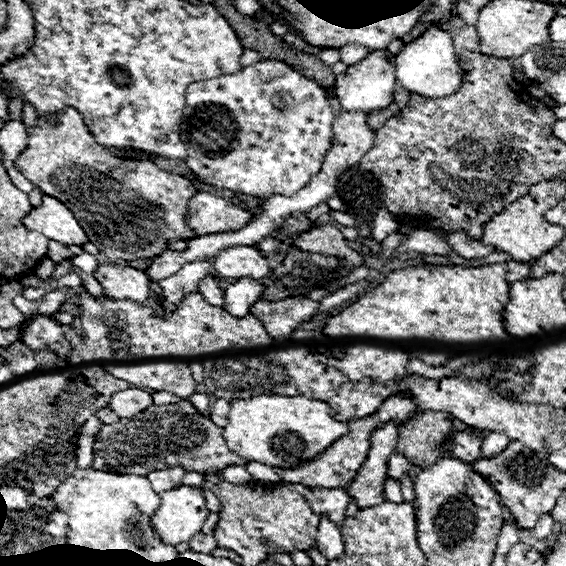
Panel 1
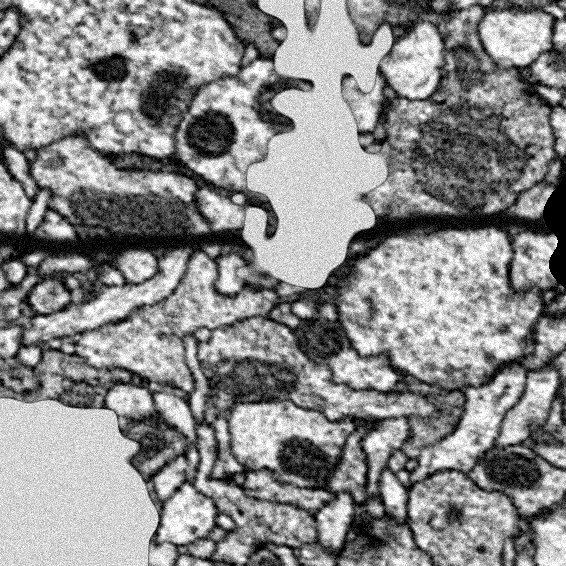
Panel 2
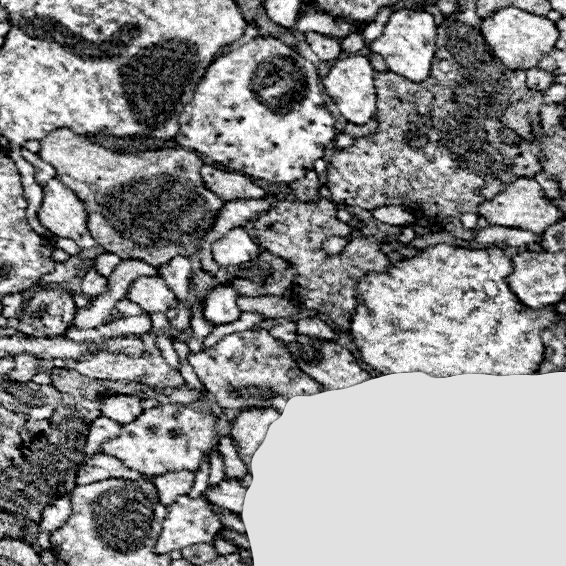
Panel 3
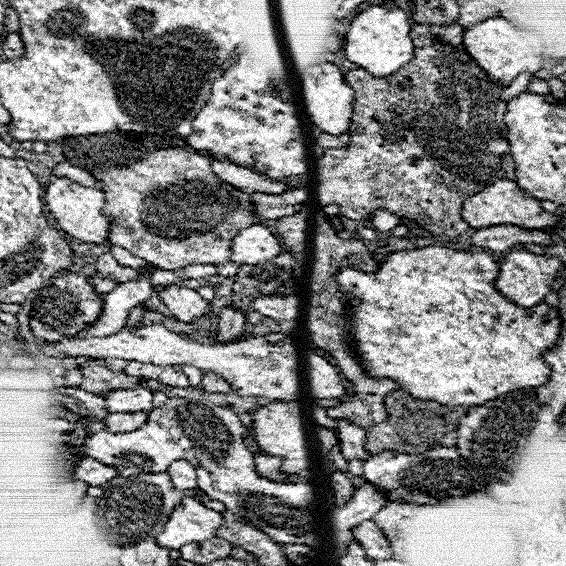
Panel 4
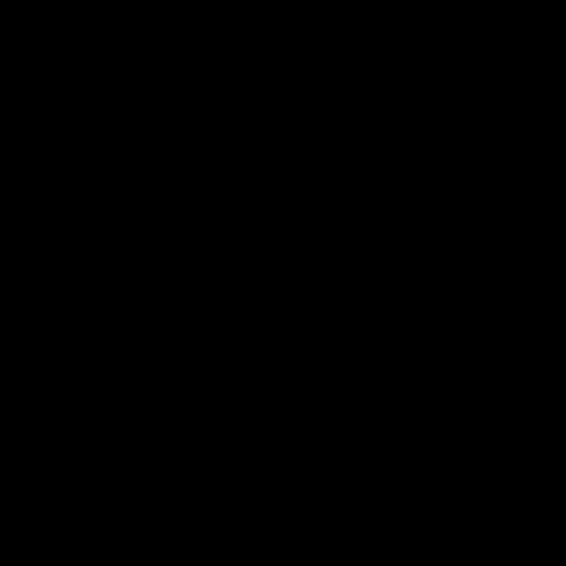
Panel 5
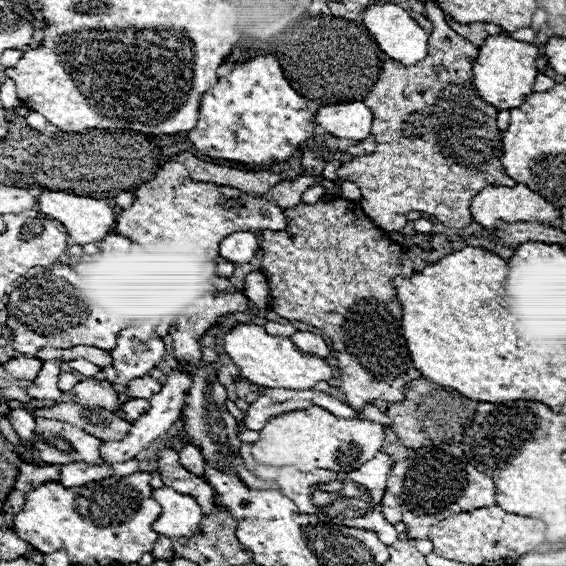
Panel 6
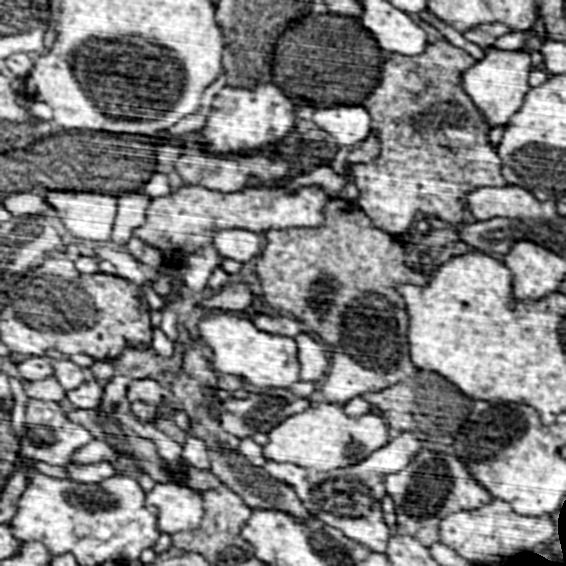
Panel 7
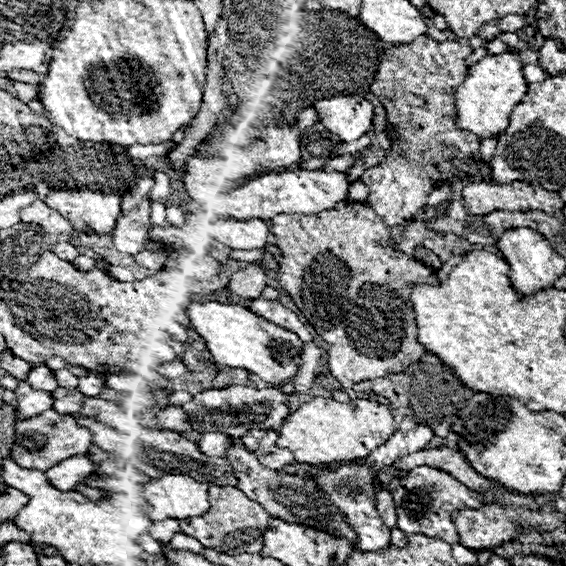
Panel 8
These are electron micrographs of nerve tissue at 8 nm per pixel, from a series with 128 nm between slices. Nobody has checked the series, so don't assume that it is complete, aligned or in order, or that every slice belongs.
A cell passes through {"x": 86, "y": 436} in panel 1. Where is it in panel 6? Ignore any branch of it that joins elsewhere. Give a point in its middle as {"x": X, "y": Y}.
{"x": 132, "y": 411}

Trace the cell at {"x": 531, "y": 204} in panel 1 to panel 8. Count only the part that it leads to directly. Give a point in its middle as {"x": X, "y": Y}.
{"x": 480, "y": 199}

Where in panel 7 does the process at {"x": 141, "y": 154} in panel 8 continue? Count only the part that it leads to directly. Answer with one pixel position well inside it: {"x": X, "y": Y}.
{"x": 195, "y": 123}

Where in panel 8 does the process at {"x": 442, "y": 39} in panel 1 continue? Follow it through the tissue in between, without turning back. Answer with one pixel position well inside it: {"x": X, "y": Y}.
{"x": 384, "y": 10}

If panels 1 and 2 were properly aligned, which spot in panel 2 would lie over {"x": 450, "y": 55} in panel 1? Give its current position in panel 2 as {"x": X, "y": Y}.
{"x": 449, "y": 57}

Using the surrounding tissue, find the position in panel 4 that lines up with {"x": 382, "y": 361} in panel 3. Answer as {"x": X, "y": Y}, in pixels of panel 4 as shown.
{"x": 359, "y": 363}

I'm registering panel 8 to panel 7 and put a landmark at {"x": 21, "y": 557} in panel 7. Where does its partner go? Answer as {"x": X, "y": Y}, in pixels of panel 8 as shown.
{"x": 19, "y": 564}

